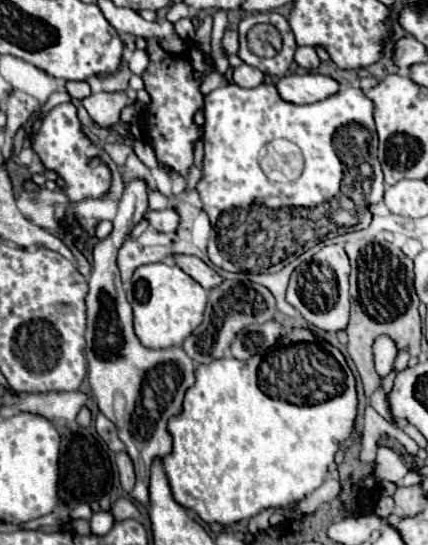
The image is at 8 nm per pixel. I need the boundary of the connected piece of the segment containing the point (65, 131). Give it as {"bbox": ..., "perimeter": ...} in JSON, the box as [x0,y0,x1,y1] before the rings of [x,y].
{"bbox":[28,103,112,205],"perimeter":[[[64,103],[58,105],[54,109],[50,109],[40,123],[38,131],[30,131],[28,133],[30,139],[30,147],[32,151],[40,157],[42,165],[48,171],[58,173],[58,177],[64,181],[62,193],[68,197],[68,201],[72,205],[82,203],[82,201],[90,201],[90,199],[102,199],[112,183],[112,173],[110,167],[102,161],[98,161],[96,165],[92,163],[92,159],[86,155],[86,149],[92,147],[94,143],[90,141],[90,137],[84,133],[82,123],[78,119],[78,111],[72,103]]]}

